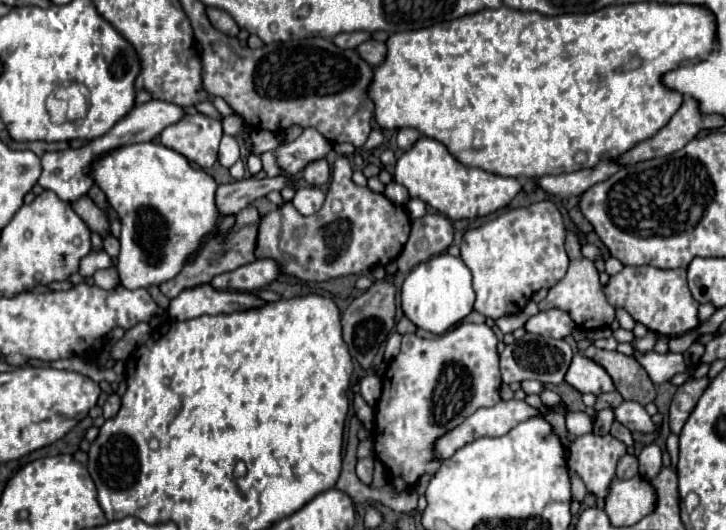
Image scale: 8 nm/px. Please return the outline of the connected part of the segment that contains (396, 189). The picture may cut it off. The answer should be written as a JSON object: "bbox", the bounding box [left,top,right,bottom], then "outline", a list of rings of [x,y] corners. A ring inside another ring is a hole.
{"bbox":[383,182,409,204],"outline":[[[389,182],[387,186],[385,186],[385,192],[383,192],[391,202],[395,202],[395,204],[407,204],[407,200],[409,200],[409,196],[407,196],[407,190],[401,186],[401,184],[397,184],[397,182]]]}

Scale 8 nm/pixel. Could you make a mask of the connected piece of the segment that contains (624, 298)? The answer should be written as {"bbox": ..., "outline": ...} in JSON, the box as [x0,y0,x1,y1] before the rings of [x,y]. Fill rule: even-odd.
{"bbox":[603,266,699,336],"outline":[[[625,266],[621,272],[613,274],[603,286],[603,294],[613,308],[627,310],[635,322],[645,324],[651,332],[681,336],[697,328],[697,308],[699,302],[691,296],[687,288],[685,270],[659,270],[653,266]]]}

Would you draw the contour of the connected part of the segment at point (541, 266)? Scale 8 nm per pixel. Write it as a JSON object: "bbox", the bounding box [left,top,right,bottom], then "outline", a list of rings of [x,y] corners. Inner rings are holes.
{"bbox":[461,200,569,320],"outline":[[[543,200],[525,208],[515,208],[505,214],[499,214],[491,222],[485,222],[479,228],[465,232],[461,242],[461,260],[467,264],[467,268],[473,274],[473,288],[477,294],[477,300],[475,300],[477,312],[493,320],[517,314],[525,308],[525,304],[531,300],[531,296],[539,288],[555,286],[567,272],[569,258],[565,254],[565,226],[563,226],[561,214],[551,200]]]}

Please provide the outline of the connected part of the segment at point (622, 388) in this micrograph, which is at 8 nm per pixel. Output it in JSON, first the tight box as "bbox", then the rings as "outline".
{"bbox":[585,344,655,406],"outline":[[[593,344],[585,350],[585,356],[607,370],[607,374],[613,378],[617,392],[625,400],[635,400],[643,406],[653,402],[653,398],[655,398],[653,382],[651,382],[649,374],[645,372],[645,368],[635,358],[619,354],[619,352],[601,350]]]}

